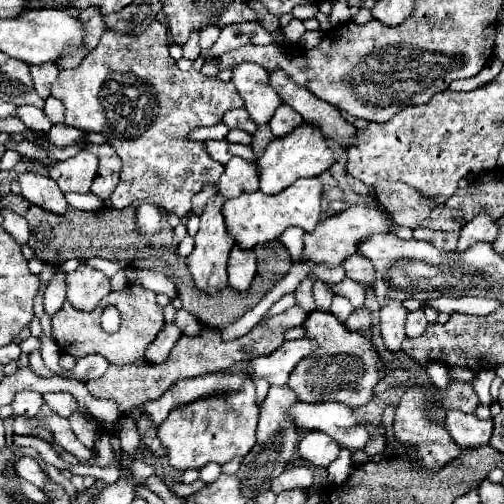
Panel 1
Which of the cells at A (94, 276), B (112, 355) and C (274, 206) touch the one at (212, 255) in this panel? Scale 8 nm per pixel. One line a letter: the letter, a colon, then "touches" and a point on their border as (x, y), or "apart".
A: apart
B: apart
C: touches (225, 223)

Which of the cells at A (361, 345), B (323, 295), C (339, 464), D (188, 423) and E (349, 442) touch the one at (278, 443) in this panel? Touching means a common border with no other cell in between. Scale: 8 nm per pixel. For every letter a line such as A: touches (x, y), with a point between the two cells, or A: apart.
A: touches (293, 391)
B: apart
C: apart
D: touches (256, 433)
E: touches (291, 420)

